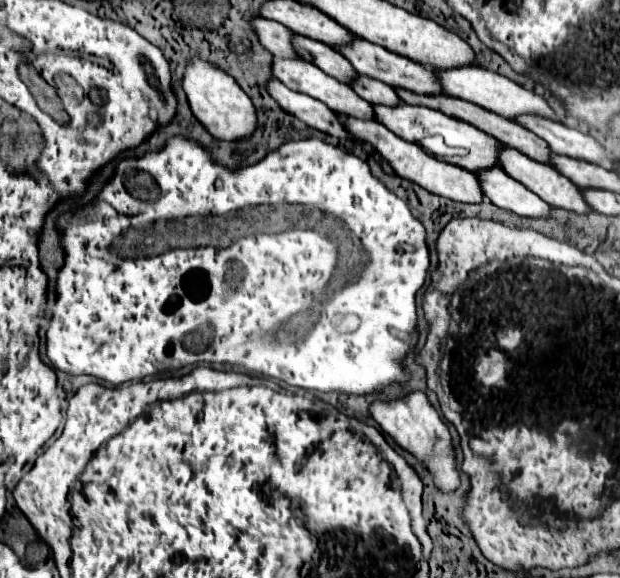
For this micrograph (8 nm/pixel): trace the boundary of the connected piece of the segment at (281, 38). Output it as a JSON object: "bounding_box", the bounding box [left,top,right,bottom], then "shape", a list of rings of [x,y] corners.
{"bounding_box":[249,18,297,58],"shape":[[[251,18],[249,22],[251,22],[261,46],[265,50],[269,50],[275,58],[283,58],[283,56],[297,58],[297,56],[293,56],[293,46],[289,44],[289,36],[291,36],[289,28],[285,28],[279,22],[265,20],[265,18]]]}

